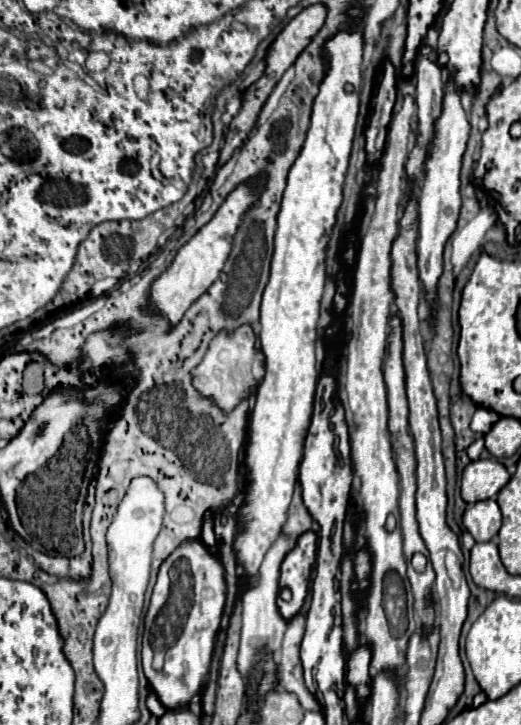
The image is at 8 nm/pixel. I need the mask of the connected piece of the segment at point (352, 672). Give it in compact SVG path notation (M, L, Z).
M358 646L356 652L348 658L348 682L356 686L358 702L366 702L370 694L370 676L368 676L368 664L370 664L370 648Z

